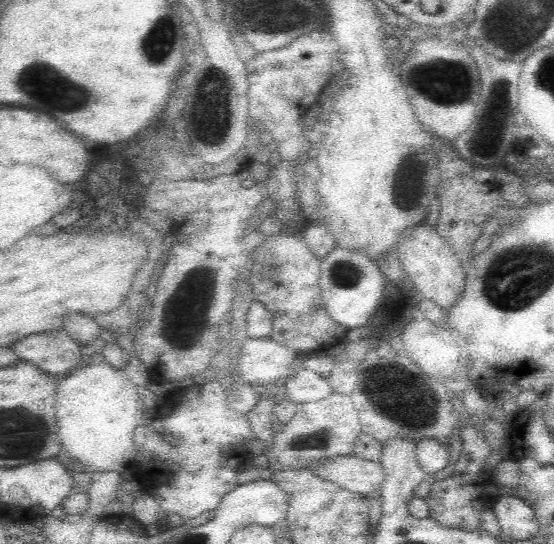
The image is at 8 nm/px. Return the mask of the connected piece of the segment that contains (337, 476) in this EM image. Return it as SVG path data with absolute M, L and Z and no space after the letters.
M355 454L323 459L311 469L317 476L337 482L340 487L364 497L379 490L384 481L380 462L365 460Z

